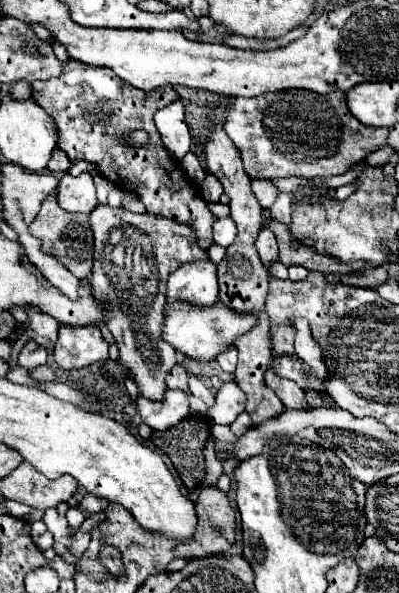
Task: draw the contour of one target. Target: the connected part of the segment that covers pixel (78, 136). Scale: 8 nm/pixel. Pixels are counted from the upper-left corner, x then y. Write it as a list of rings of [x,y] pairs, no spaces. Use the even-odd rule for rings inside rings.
[[[66,59],[62,63],[62,73],[58,77],[32,83],[32,99],[56,121],[58,149],[62,149],[72,163],[94,163],[98,171],[116,187],[136,193],[144,201],[148,213],[192,225],[200,247],[208,249],[214,243],[212,225],[218,217],[210,211],[208,201],[202,199],[196,185],[186,179],[180,163],[168,155],[154,125],[154,113],[176,97],[178,93],[170,85],[156,91],[134,89],[116,77],[112,69],[92,67],[74,59]],[[132,129],[148,131],[150,145],[140,149],[126,147],[122,133]]]

